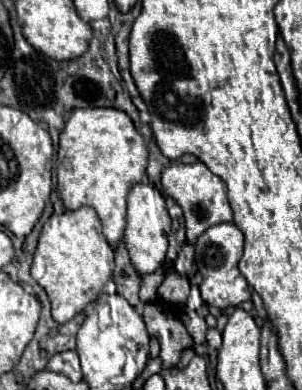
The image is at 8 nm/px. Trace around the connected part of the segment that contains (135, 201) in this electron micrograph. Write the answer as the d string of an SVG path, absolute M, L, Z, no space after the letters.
M148 181L136 183L128 193L128 215L126 215L126 233L124 243L128 247L132 265L140 275L154 273L166 259L170 233L170 215L166 211L166 199L162 193Z

